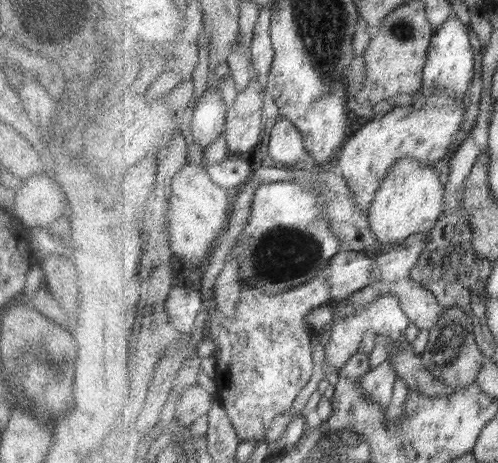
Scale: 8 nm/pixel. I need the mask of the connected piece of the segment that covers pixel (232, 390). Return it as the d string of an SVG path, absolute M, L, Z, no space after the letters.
M321 272L311 276L305 284L277 296L263 292L260 288L256 288L255 284L243 283L240 303L234 318L228 318L216 304L211 305L211 317L205 334L213 338L213 342L218 346L218 350L214 353L217 358L216 376L213 379L217 388L216 397L227 410L231 424L242 442L263 441L277 418L291 409L297 394L309 384L315 362L311 352L313 330L306 323L306 316L312 310L329 305L331 302L334 302L332 287L328 284L327 274Z

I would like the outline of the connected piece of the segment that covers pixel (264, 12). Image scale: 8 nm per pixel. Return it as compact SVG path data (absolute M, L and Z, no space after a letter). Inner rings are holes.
M274 7L261 8L249 46L252 68L258 76L270 74L274 65L275 53L271 36L273 11Z

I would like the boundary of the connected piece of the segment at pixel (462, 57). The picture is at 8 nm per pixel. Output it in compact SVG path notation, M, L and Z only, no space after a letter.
M452 14L449 20L436 31L429 49L429 62L423 73L422 92L448 88L456 96L464 96L471 87L471 80L475 76L475 62L473 62L473 46L469 40L469 27Z

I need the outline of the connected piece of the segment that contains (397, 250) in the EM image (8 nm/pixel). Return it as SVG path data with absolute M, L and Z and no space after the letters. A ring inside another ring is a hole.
M421 234L394 246L388 254L373 256L381 268L381 270L374 270L373 286L377 286L377 282L396 282L408 278L424 250L425 238Z

